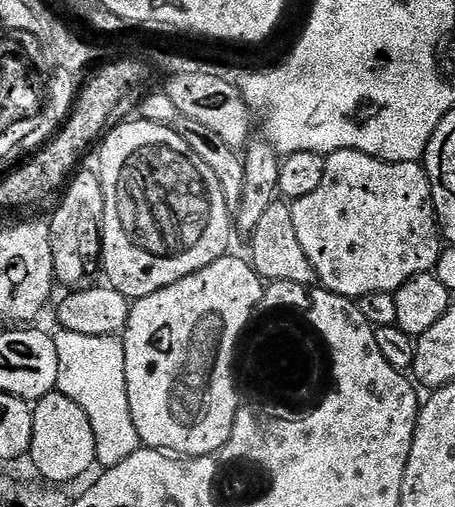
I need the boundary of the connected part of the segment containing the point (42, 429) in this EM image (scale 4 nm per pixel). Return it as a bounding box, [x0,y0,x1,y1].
[28,389,97,485]

